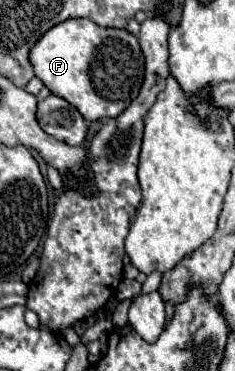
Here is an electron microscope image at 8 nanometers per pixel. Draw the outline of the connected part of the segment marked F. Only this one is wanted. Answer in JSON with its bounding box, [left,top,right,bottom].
[30,18,144,122]

